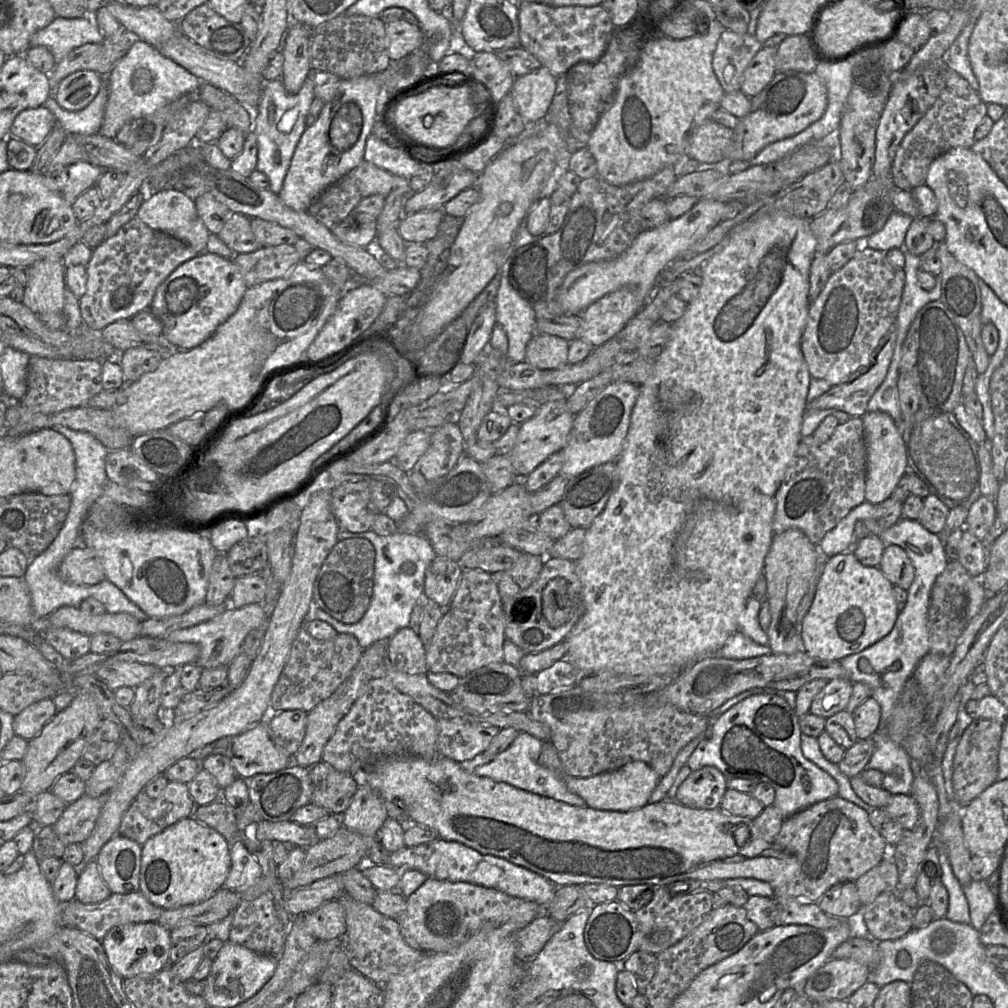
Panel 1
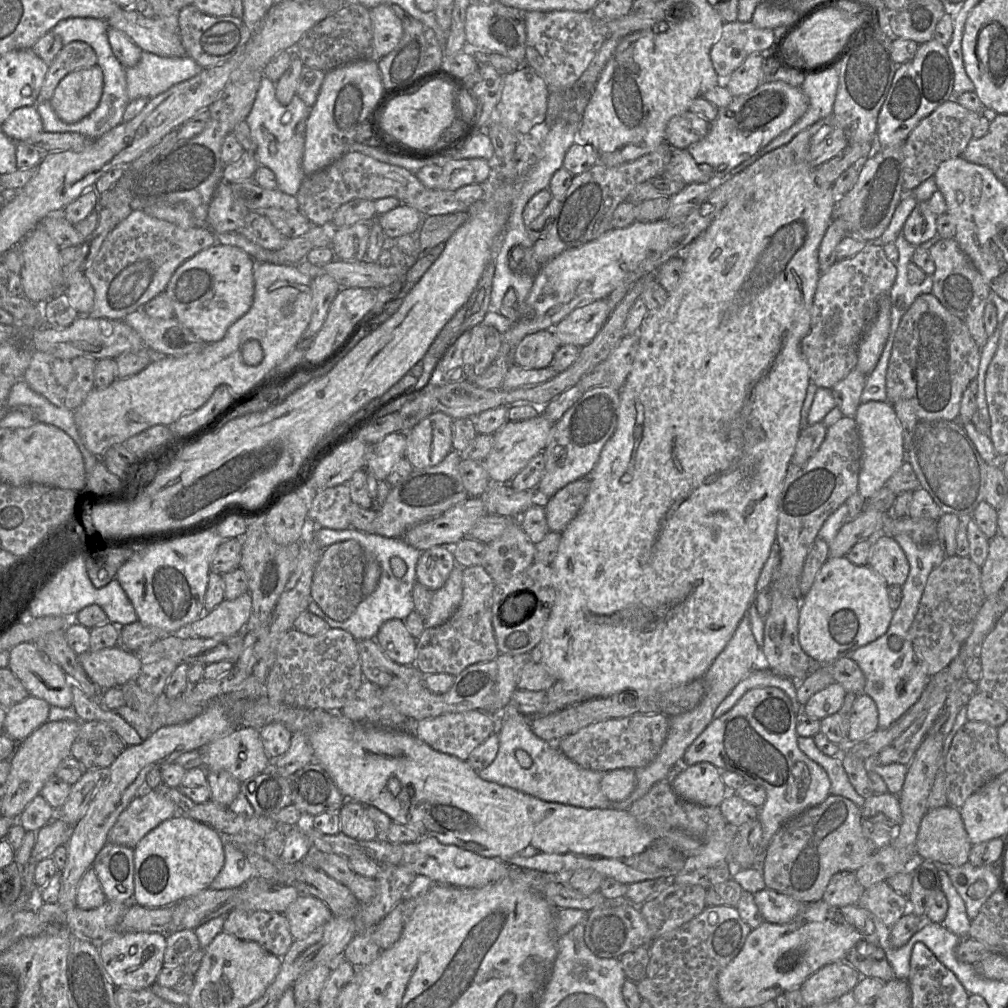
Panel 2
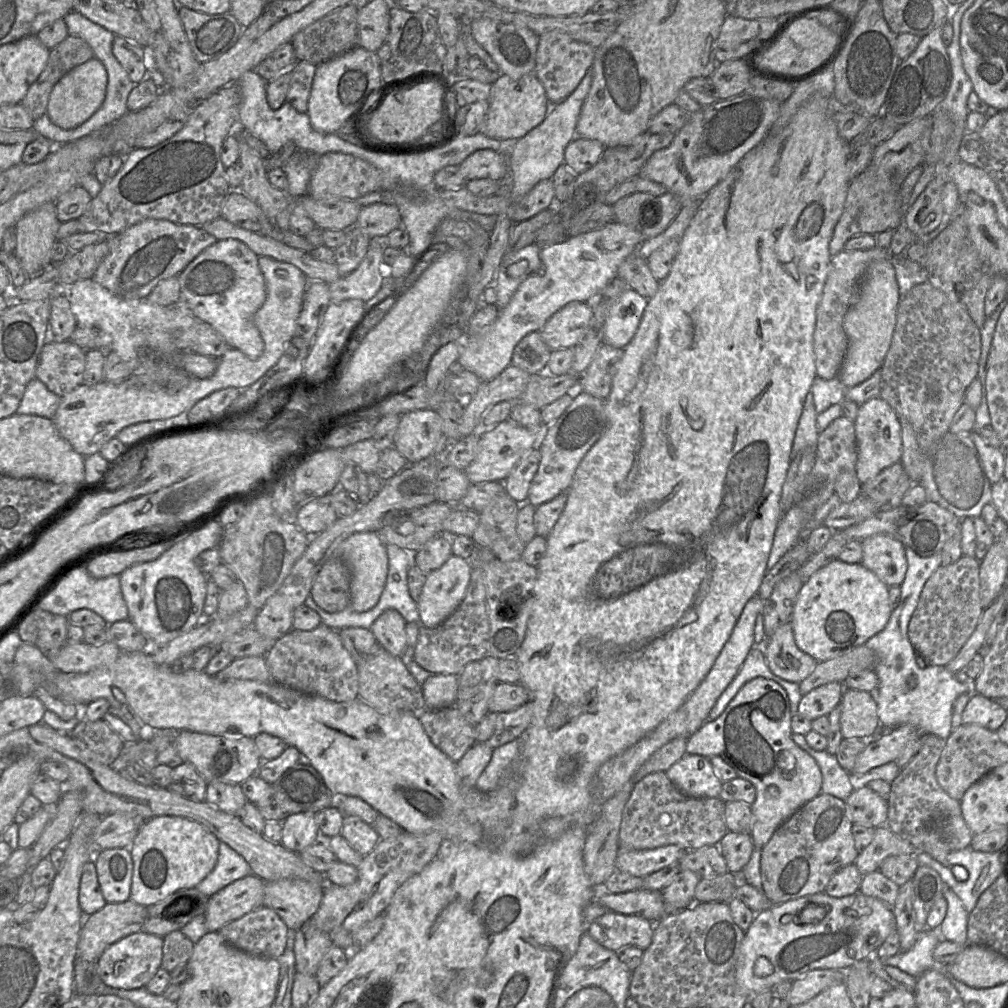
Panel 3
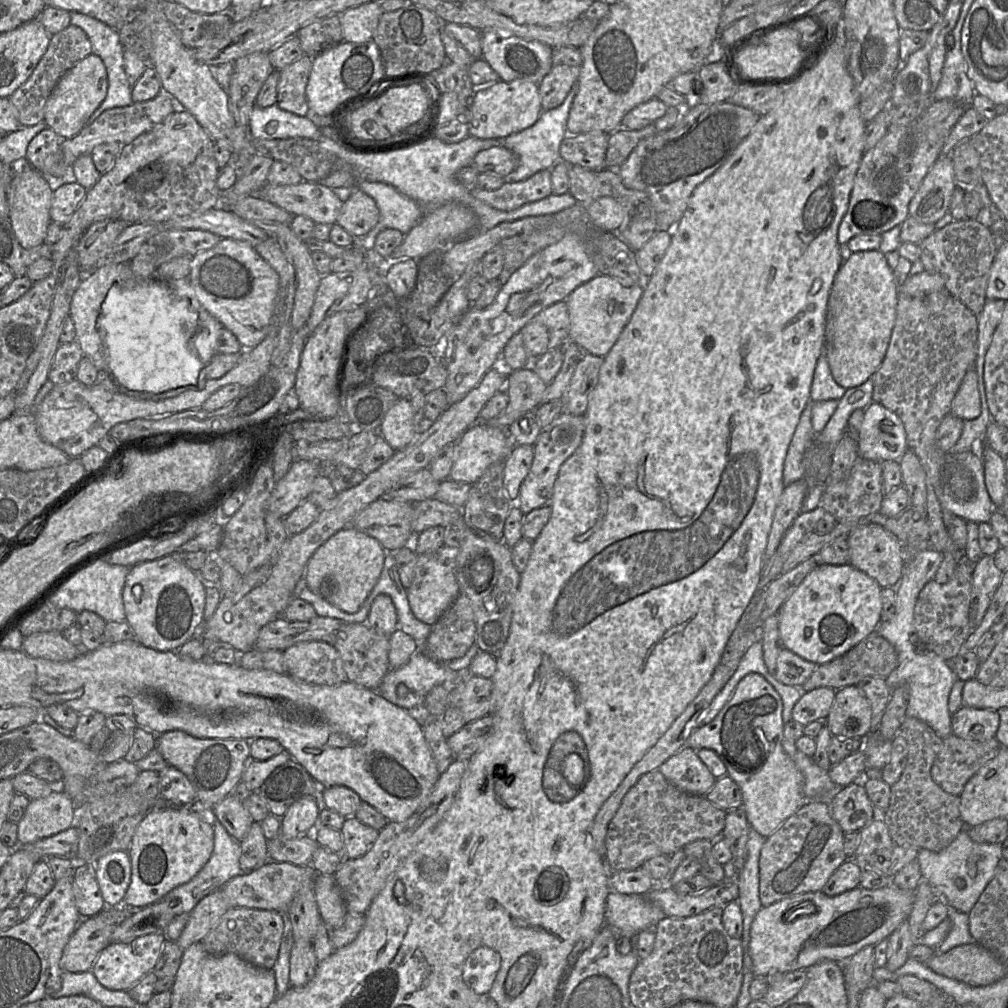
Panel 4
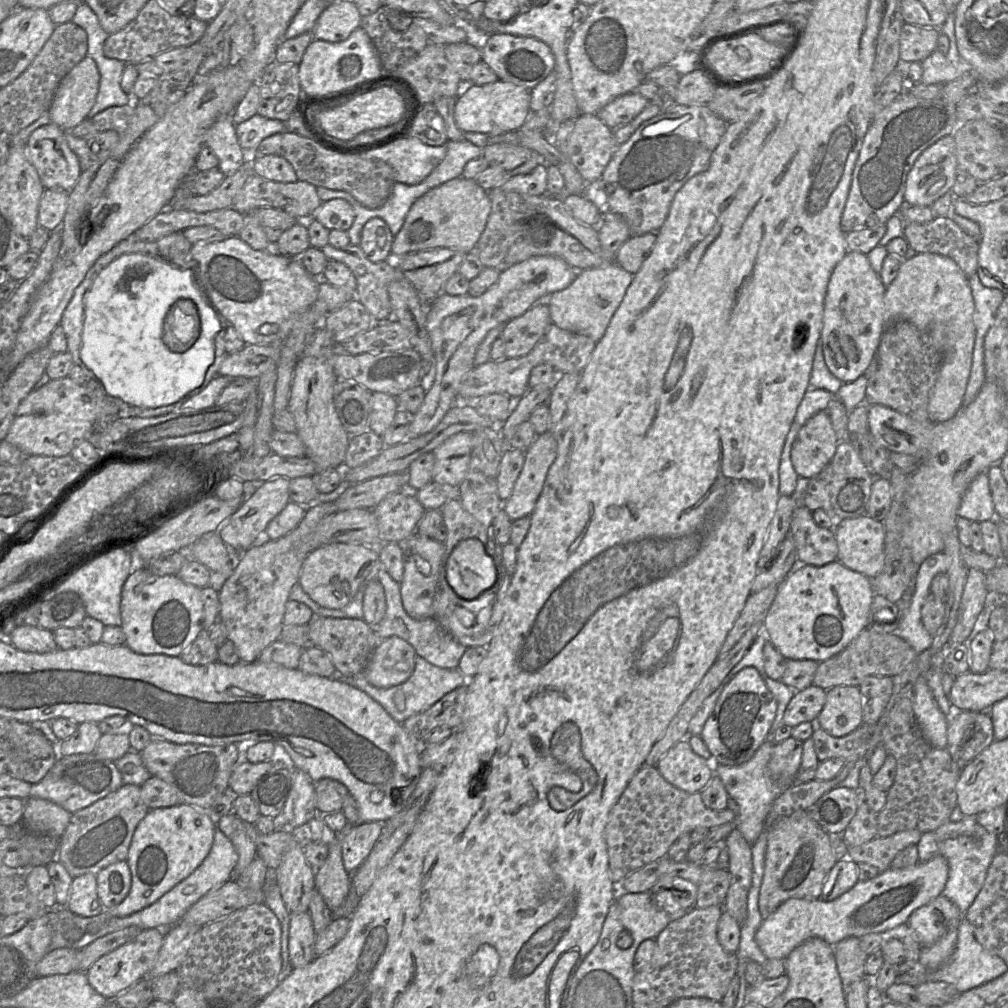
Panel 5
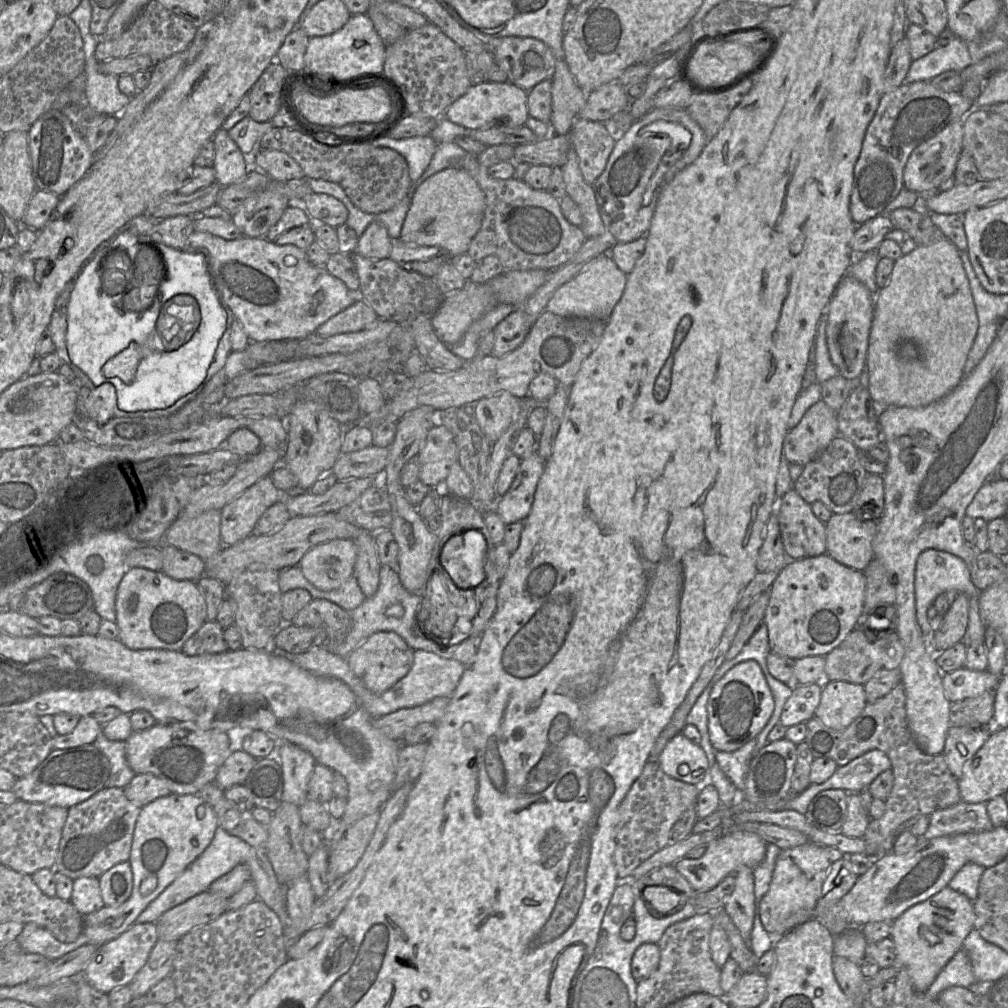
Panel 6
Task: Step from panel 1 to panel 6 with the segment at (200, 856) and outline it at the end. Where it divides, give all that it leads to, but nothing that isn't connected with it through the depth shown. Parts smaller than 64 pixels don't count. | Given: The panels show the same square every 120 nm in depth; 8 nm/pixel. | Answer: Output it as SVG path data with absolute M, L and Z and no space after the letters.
M170 794L159 797L140 810L132 840L129 863L133 873L133 888L130 897L117 907L104 906L83 917L83 935L88 944L101 946L124 933L139 914L156 899L199 855L209 846L218 827L218 817L212 806L195 794Z

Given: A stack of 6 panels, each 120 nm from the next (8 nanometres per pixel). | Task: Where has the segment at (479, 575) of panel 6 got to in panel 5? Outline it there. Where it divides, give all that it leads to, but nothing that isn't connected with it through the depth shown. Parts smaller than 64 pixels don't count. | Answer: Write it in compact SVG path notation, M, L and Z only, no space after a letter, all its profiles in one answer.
M469 538L452 550L445 565L445 577L459 597L472 600L494 584L496 569L484 545Z

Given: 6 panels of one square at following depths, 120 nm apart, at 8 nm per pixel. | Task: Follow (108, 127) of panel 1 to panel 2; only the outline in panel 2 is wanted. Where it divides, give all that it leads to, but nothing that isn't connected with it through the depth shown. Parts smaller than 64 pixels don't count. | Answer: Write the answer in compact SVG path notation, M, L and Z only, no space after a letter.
M142 51L139 62L135 66L125 69L129 100L139 97L151 99L165 92L173 85L196 76L202 69L188 54L187 57L163 57Z

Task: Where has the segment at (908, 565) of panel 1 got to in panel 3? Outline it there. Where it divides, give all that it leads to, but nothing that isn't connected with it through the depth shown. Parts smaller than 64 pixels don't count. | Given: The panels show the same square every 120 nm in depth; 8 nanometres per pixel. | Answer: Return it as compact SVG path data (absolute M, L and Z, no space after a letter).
M886 533L874 534L861 542L861 563L888 587L900 586L907 570L904 545Z

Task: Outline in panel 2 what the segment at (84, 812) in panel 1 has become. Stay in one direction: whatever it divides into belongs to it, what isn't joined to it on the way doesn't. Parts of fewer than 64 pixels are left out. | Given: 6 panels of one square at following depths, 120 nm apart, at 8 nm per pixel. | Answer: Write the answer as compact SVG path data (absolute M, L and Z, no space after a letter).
M54 818L39 829L36 832L36 842L29 863L39 863L52 857L52 854L59 846L66 846L73 833L74 826L59 818Z

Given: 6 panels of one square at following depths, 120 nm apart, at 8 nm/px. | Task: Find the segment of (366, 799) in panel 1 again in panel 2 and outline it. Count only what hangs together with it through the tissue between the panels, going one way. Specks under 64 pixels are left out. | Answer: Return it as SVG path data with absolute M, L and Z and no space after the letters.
M346 800L339 810L340 832L350 838L371 841L378 838L374 821L367 813L367 806Z

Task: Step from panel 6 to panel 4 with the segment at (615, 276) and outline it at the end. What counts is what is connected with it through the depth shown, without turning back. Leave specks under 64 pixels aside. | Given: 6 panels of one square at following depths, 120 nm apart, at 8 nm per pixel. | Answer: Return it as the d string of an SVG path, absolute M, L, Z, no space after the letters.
M598 274L580 285L565 299L570 318L570 341L579 345L585 353L601 357L606 356L629 322L642 294L643 288L639 285L624 287L617 278L602 274Z

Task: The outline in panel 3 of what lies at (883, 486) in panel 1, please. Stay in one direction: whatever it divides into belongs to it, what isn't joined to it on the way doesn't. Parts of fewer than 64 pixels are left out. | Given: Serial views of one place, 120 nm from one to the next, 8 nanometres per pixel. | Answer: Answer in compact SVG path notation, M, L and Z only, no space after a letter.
M880 397L872 398L859 406L854 424L857 444L856 474L863 484L877 476L884 468L900 462L902 429L895 410Z

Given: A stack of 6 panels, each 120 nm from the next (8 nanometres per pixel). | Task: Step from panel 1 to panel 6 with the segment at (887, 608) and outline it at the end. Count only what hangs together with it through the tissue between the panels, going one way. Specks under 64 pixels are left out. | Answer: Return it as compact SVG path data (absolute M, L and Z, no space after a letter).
M827 553L787 561L769 588L764 614L770 652L791 659L827 655L859 625L865 591L863 571L837 562Z

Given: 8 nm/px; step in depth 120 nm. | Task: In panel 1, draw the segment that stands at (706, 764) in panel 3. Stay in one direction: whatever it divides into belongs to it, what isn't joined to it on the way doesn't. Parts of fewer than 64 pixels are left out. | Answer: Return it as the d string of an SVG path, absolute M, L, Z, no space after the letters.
M704 766L691 771L680 784L675 794L675 801L690 808L718 809L728 789L726 782L727 778L717 768Z

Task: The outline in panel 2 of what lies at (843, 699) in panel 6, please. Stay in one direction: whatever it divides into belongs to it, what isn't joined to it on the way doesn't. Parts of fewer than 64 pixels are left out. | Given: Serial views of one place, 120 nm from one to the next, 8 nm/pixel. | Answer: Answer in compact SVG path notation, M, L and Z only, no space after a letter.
M857 694L849 720L848 744L858 742L878 729L878 709L867 694Z

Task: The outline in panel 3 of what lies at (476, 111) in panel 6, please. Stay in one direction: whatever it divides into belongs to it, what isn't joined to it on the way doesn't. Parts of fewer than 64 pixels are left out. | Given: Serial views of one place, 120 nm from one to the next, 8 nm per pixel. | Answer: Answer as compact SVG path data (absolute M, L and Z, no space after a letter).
M534 72L518 79L498 74L491 85L490 105L481 132L500 141L516 141L540 125L549 112L550 102L545 88Z

